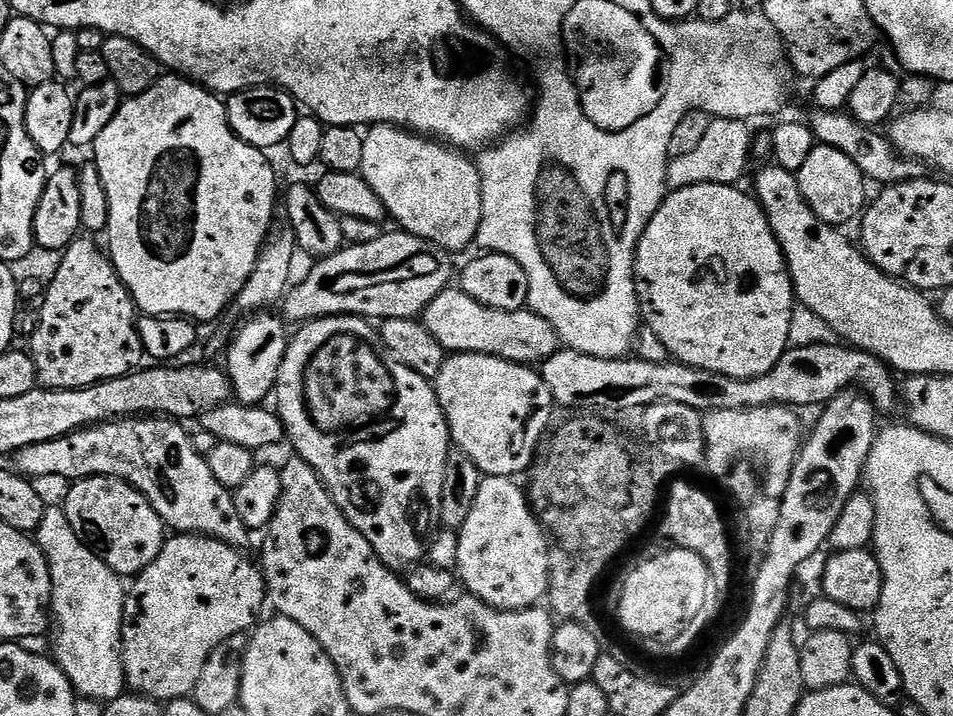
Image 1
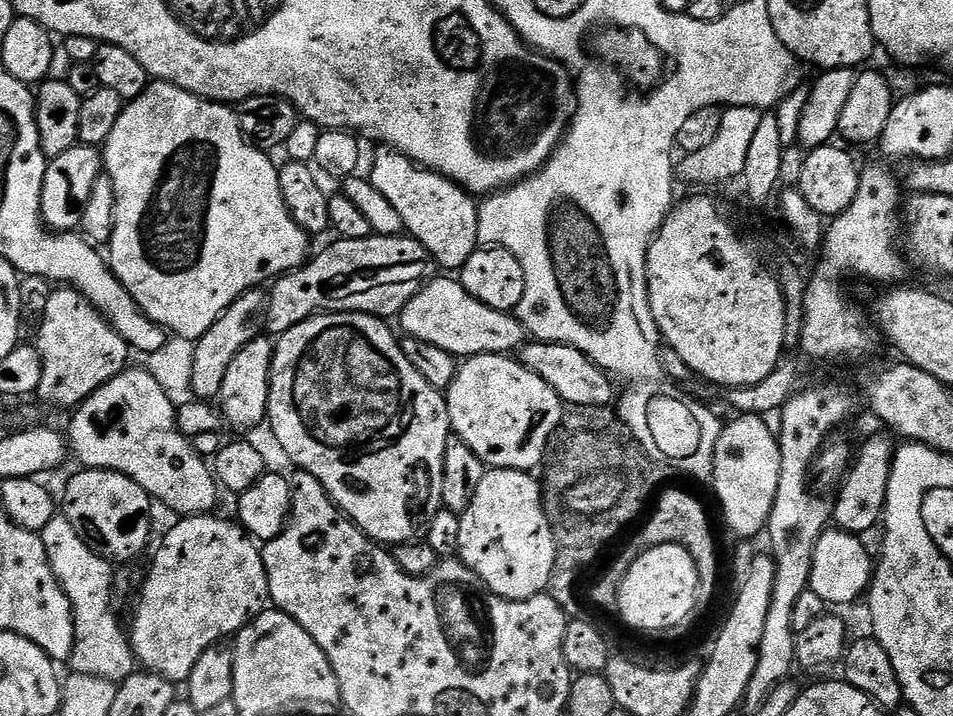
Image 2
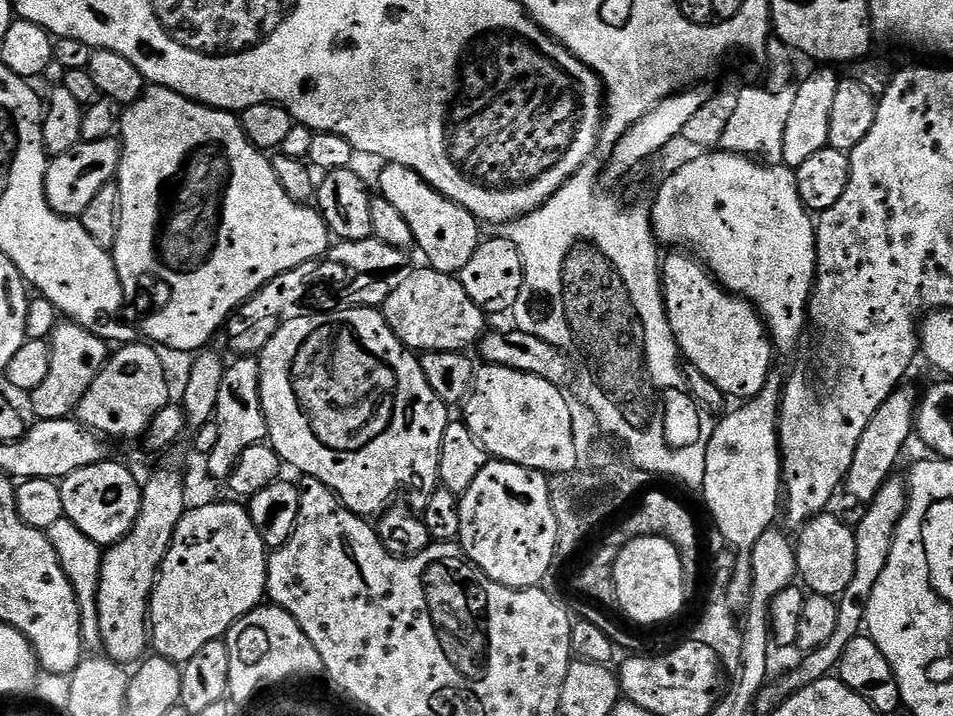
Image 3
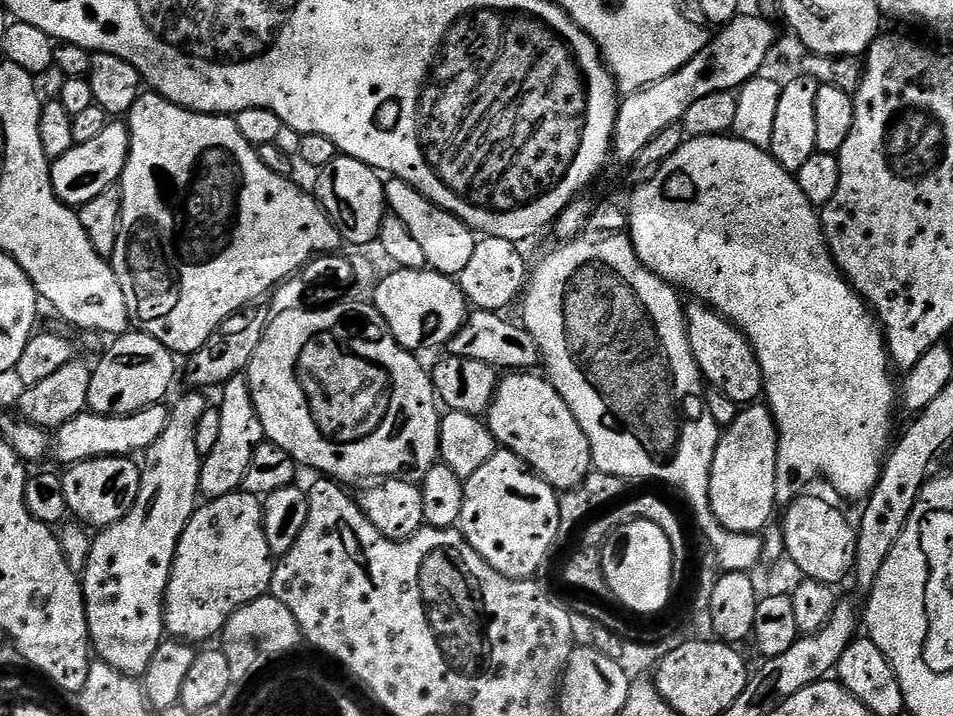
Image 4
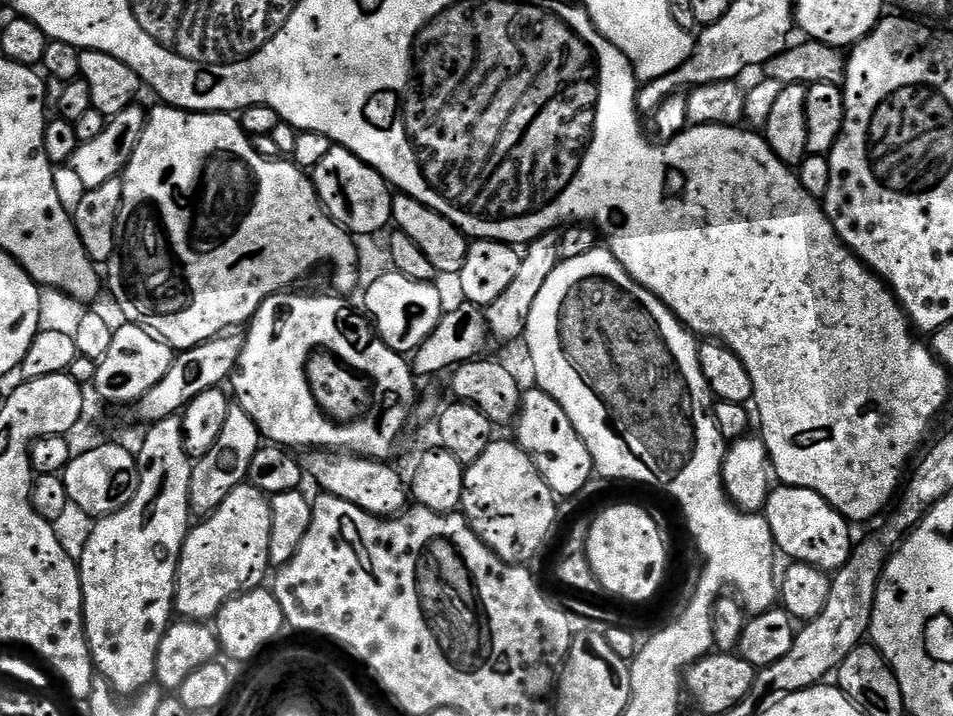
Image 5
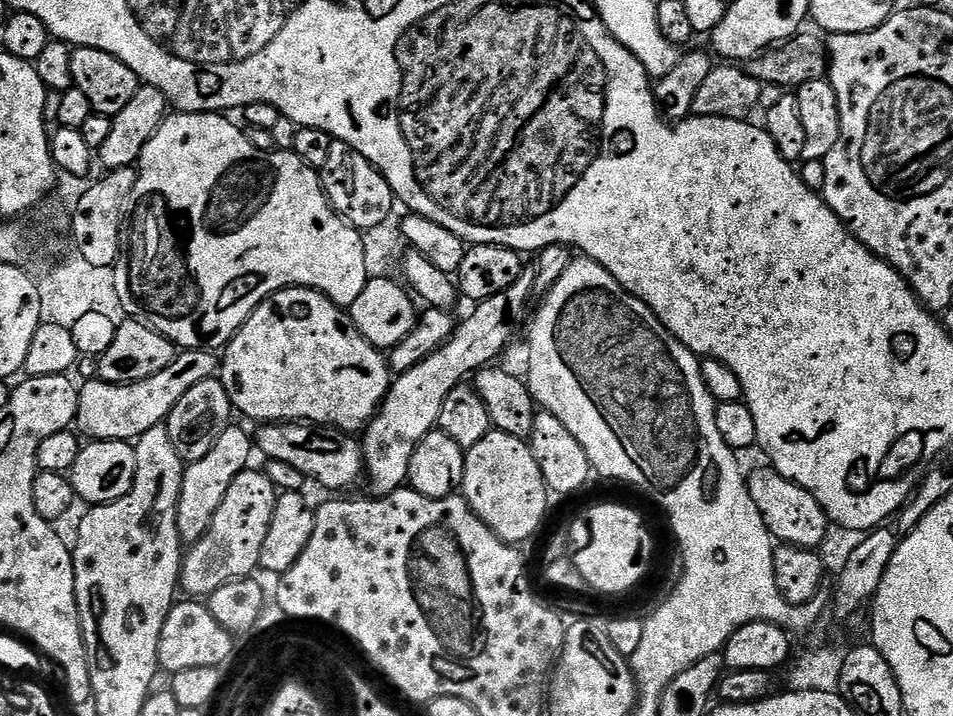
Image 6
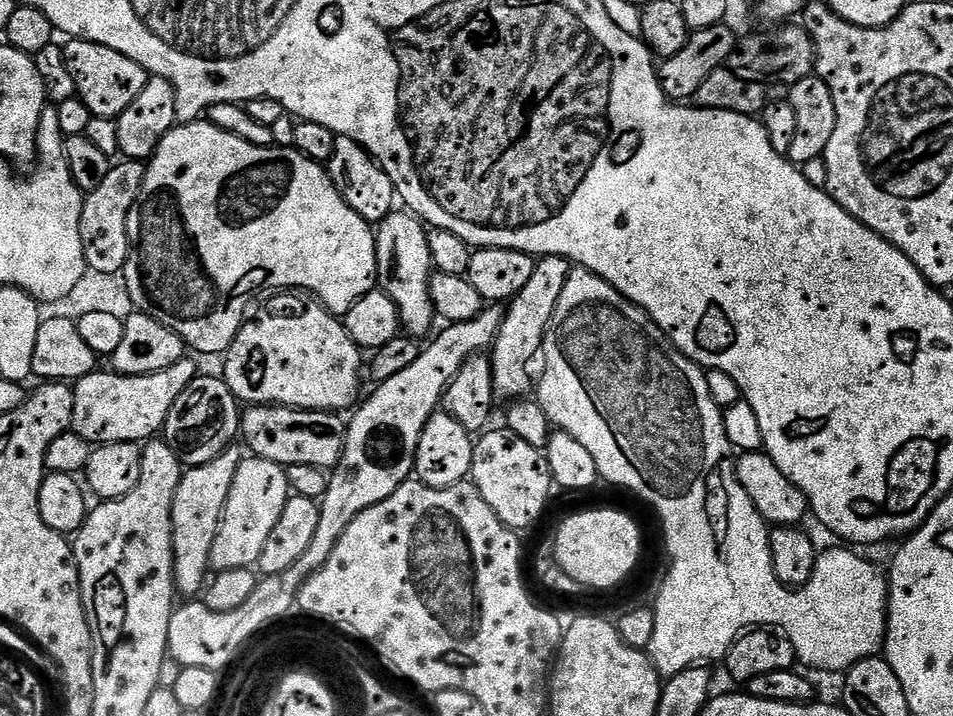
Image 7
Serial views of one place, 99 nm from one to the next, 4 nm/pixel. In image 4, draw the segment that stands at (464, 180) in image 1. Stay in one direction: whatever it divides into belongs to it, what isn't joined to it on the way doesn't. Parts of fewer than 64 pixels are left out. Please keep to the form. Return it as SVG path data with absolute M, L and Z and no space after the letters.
M395 178L385 183L384 199L391 215L402 218L402 223L409 228L410 235L420 243L431 271L456 278L462 270L466 270L478 239L477 233L473 232L468 225L461 222L454 214L450 214L445 208L440 208L434 202L430 202L414 186Z

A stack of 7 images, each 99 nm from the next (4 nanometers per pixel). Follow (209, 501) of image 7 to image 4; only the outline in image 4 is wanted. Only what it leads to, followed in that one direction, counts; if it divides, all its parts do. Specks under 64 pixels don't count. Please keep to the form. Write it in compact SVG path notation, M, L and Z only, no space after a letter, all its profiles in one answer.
M239 375L227 380L219 392L218 407L222 418L222 430L218 433L218 442L214 445L214 450L210 450L210 454L203 457L200 465L200 496L208 500L222 498L243 485L246 466L250 466L252 452L266 440L262 422L258 418L258 410L254 410L254 400L247 379Z

